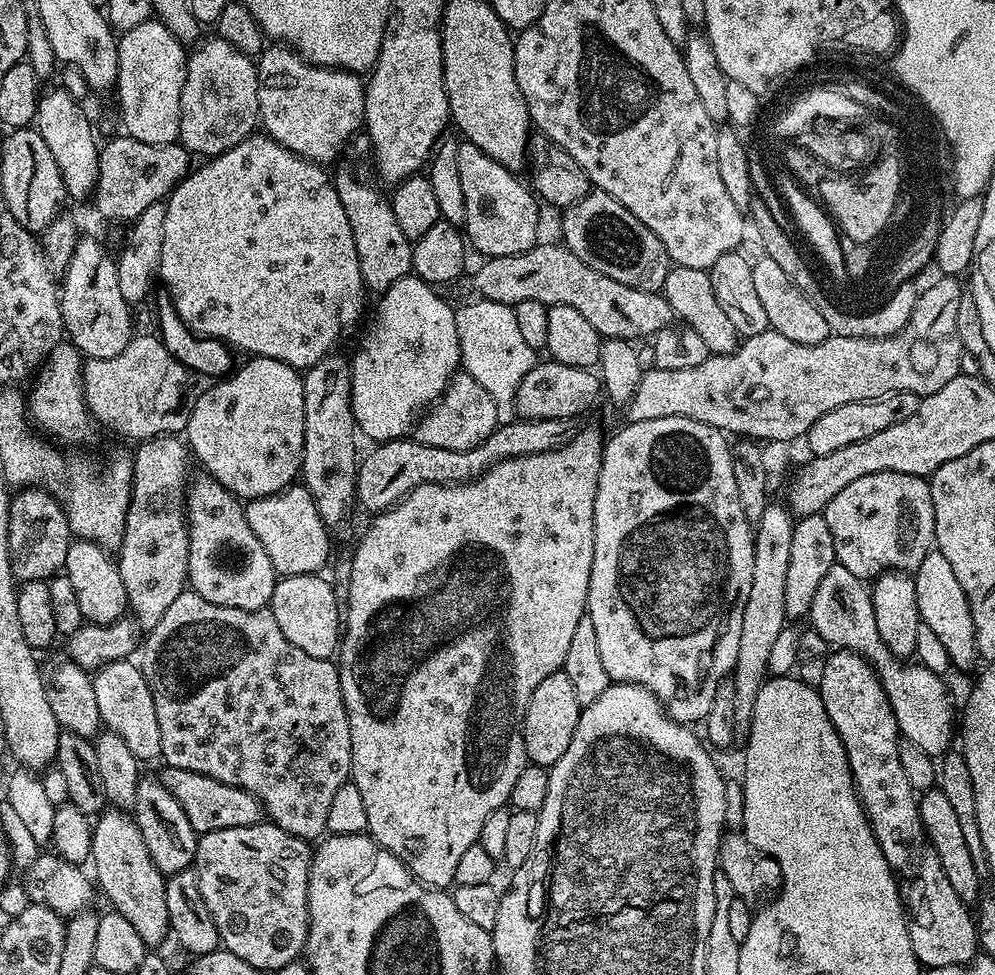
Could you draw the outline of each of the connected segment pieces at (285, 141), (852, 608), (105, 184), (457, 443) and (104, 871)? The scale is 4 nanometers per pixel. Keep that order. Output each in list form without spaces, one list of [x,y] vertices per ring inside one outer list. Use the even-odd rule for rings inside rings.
[[[268,46],[255,61],[258,74],[258,117],[264,124],[263,131],[274,142],[286,146],[294,154],[313,164],[331,165],[339,161],[349,140],[361,131],[364,123],[365,81],[355,72],[346,72],[342,68],[323,68],[320,64],[311,64],[298,52],[287,46]]]
[[[832,564],[830,570],[826,570],[826,574],[823,575],[822,582],[818,582],[818,590],[814,593],[814,600],[810,602],[806,620],[810,628],[817,631],[833,649],[859,652],[871,664],[886,690],[886,698],[890,698],[890,706],[894,710],[894,718],[898,722],[903,739],[914,742],[914,746],[926,750],[926,754],[934,758],[943,756],[953,747],[952,700],[948,697],[947,686],[940,681],[943,680],[941,673],[926,670],[919,662],[902,662],[901,657],[895,656],[886,646],[886,642],[882,642],[878,634],[878,622],[874,622],[872,593],[869,585],[861,577],[850,574],[846,566]]]
[[[126,134],[119,135],[101,147],[94,201],[106,219],[133,222],[148,206],[163,201],[177,184],[183,182],[194,160],[179,142],[151,144],[138,142]]]
[[[460,370],[430,410],[415,421],[414,438],[426,446],[438,446],[442,450],[470,450],[490,438],[497,427],[494,398],[482,390],[482,386],[469,372]]]
[[[105,810],[95,817],[92,830],[92,855],[90,864],[96,867],[94,880],[104,891],[104,896],[109,900],[111,911],[122,914],[122,918],[127,918],[134,931],[142,937],[142,942],[149,949],[156,950],[159,944],[169,939],[170,929],[168,927],[168,915],[166,914],[166,879],[164,873],[154,866],[154,858],[150,858],[150,850],[146,850],[146,842],[142,838],[142,830],[138,830],[135,819],[124,810]]]

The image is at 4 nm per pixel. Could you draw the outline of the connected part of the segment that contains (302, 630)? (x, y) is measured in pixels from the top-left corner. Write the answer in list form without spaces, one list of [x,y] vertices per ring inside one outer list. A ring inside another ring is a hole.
[[[313,574],[310,576],[285,576],[277,579],[272,595],[270,610],[274,614],[274,622],[282,629],[282,634],[298,650],[306,650],[310,658],[322,658],[323,660],[332,660],[337,655],[340,646],[340,637],[342,635],[342,604],[334,598],[334,590],[327,579],[323,580],[323,575]]]

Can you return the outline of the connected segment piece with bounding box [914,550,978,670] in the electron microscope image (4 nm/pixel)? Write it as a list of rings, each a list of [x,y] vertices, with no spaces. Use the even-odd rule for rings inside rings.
[[[938,550],[928,552],[926,558],[922,558],[922,562],[916,567],[914,579],[921,621],[930,626],[930,630],[934,630],[935,636],[942,641],[942,646],[946,646],[946,654],[950,654],[952,659],[952,668],[958,670],[974,667],[976,660],[978,661],[978,653],[970,602],[950,567],[950,561]]]

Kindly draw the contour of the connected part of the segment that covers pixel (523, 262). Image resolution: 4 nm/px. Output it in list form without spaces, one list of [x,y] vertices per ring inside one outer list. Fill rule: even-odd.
[[[563,242],[556,244],[536,243],[530,250],[522,254],[506,254],[505,256],[490,256],[476,268],[472,276],[472,288],[481,300],[498,302],[514,306],[518,302],[542,302],[549,306],[574,306],[590,326],[604,340],[639,341],[641,338],[651,338],[663,328],[673,323],[672,307],[660,292],[638,290],[634,286],[626,286],[622,282],[614,282],[614,278],[606,278],[606,274],[598,274],[594,266],[586,266],[578,254],[571,252]]]

